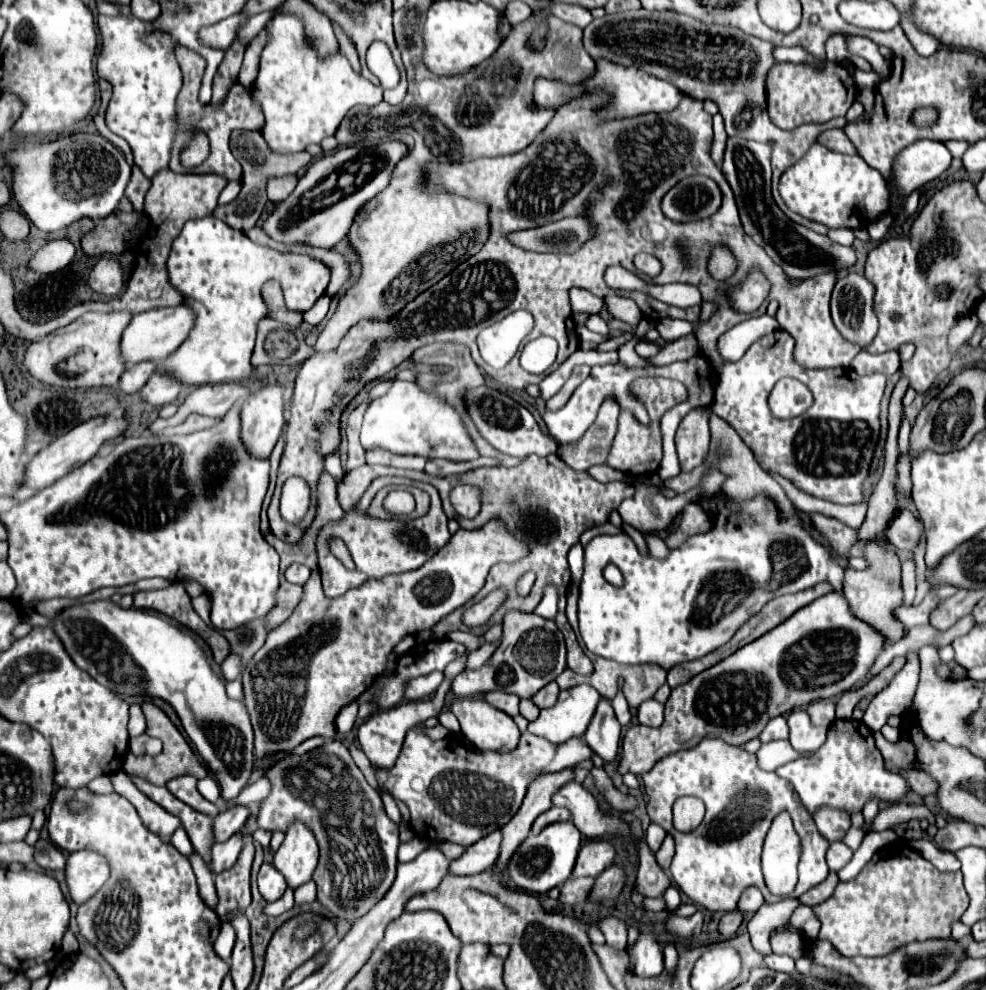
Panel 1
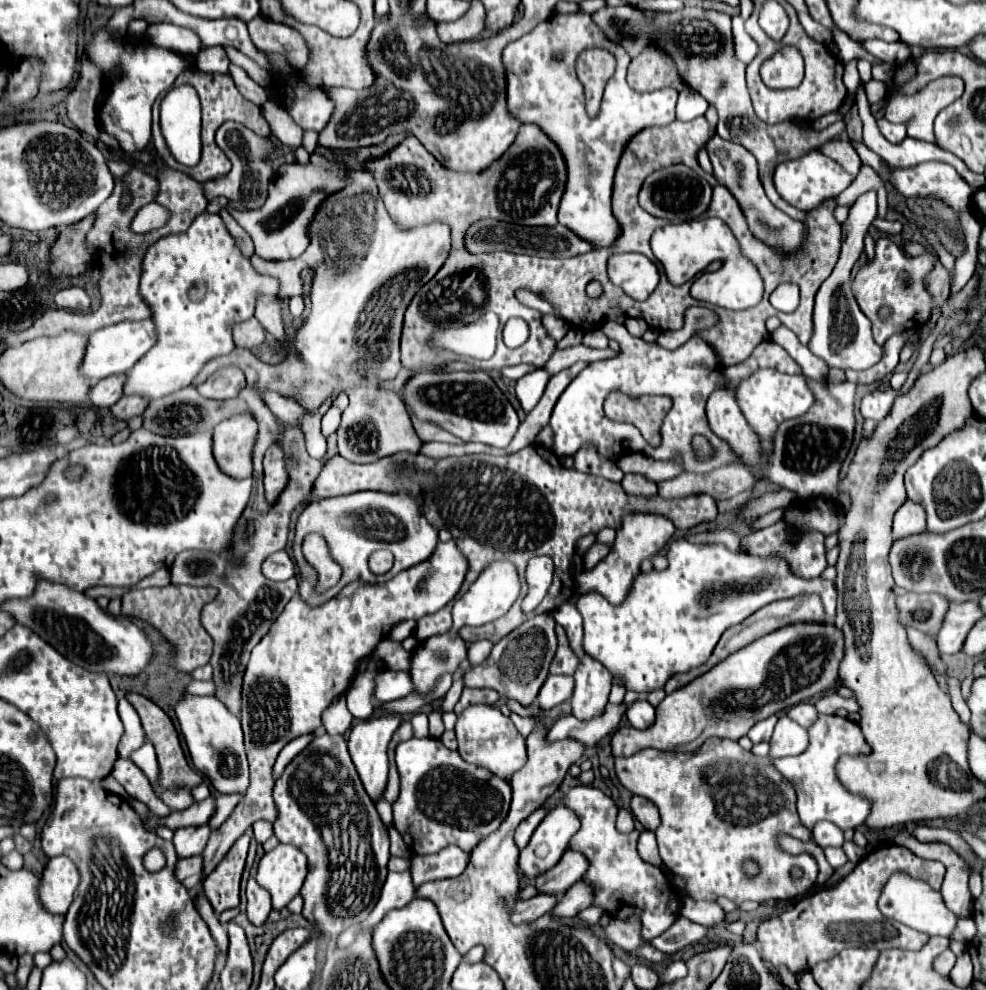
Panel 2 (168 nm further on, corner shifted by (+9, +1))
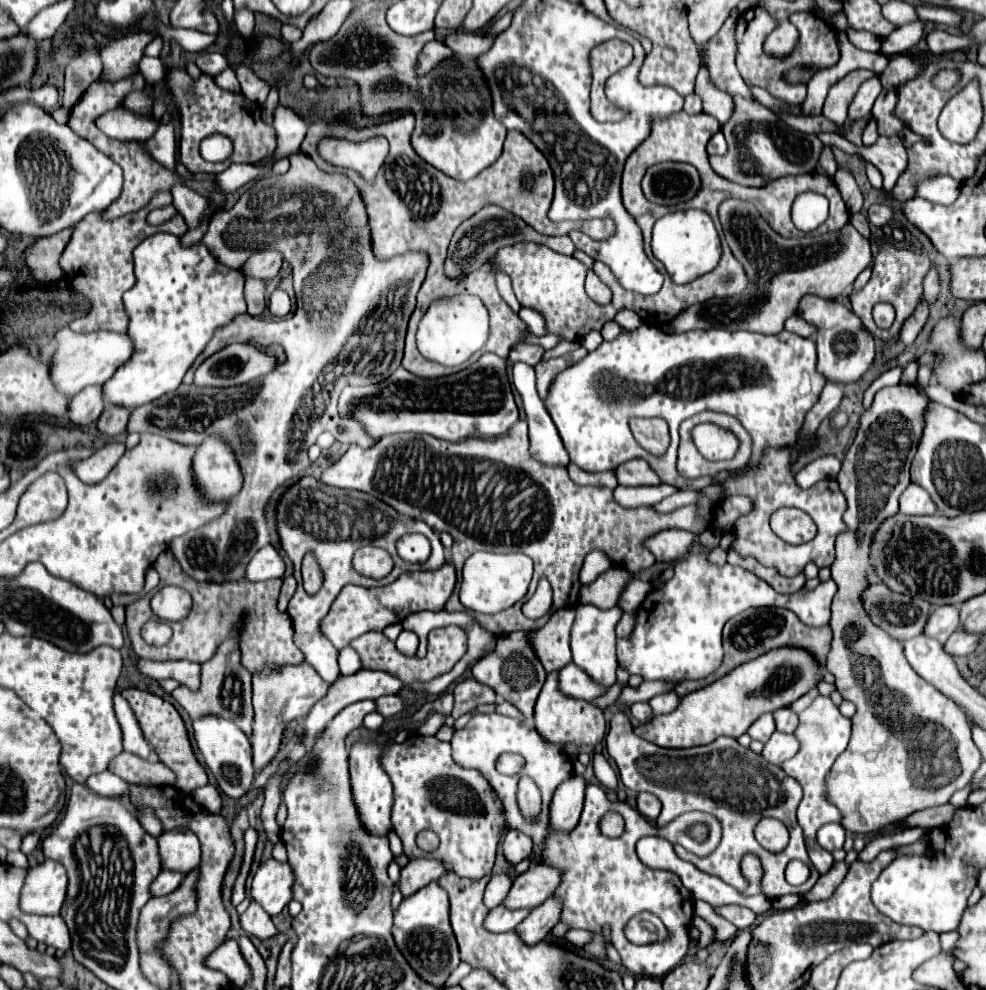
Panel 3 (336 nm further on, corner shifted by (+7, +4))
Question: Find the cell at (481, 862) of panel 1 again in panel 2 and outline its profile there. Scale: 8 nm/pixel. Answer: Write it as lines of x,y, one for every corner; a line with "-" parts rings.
444,847
434,855
414,855
410,859
410,875
414,879
414,887
422,883
448,879
460,875
468,865
468,855
460,847

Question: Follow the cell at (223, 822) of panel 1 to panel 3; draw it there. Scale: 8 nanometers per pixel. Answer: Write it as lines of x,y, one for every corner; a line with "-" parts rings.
174,828
158,838
164,870
190,872
200,864
200,840
190,828

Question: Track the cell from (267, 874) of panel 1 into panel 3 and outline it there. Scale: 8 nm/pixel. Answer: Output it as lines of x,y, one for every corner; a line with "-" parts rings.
250,900
248,910
240,916
240,924
248,936
256,936
260,940
272,938
276,934
276,928
270,920
270,914
256,900

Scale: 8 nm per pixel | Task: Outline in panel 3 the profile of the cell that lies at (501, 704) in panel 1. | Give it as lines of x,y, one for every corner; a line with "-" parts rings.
466,678
456,684
454,688
454,710
452,718
460,718
462,714
474,710
480,704
492,704
496,698
494,690
488,686
482,686
474,678

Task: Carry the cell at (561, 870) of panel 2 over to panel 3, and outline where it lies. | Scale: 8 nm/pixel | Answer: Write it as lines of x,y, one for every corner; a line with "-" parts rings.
536,862
532,868
528,868
514,880
510,894
504,900
504,906
506,908
540,906
546,898
550,898
556,892
556,888
562,882
562,874
564,872
556,866

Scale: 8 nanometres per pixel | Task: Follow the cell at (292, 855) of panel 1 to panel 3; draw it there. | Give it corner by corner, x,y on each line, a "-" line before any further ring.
270,858
262,862
256,870
250,894
256,902
260,902
266,908
270,916
276,916
292,900
294,878
294,870
288,862

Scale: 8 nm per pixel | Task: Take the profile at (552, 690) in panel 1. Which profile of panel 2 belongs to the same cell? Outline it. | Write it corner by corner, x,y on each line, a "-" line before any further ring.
548,675
546,683
540,689
538,705
544,711
550,711
552,707
568,701
572,691
574,691
574,679
570,675

